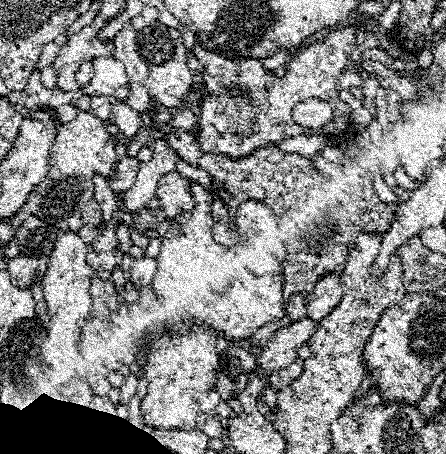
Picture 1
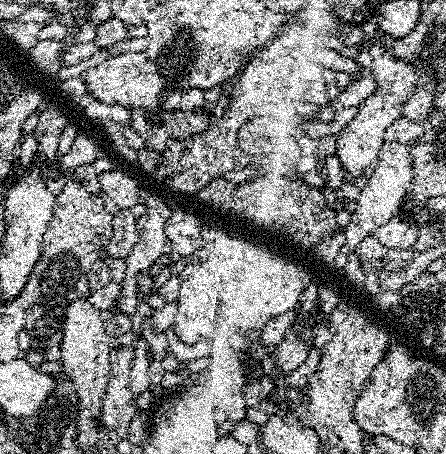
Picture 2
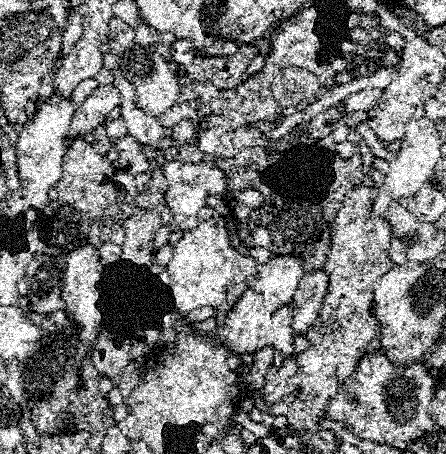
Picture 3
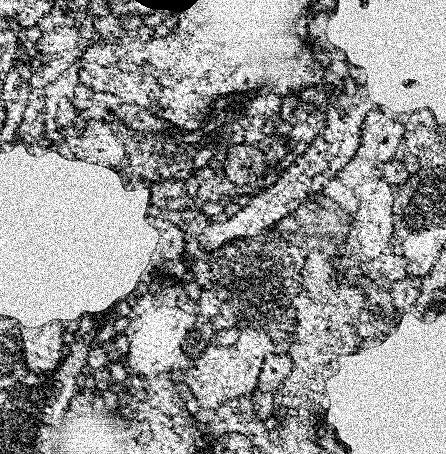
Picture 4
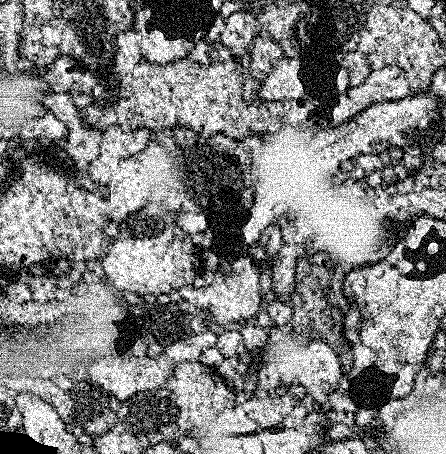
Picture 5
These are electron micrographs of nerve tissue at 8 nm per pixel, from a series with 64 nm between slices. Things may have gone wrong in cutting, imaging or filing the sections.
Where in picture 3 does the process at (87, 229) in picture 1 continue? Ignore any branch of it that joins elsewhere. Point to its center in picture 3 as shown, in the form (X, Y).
(109, 254)

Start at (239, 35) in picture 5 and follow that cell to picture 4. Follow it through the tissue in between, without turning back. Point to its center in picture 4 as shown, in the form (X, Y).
(405, 293)

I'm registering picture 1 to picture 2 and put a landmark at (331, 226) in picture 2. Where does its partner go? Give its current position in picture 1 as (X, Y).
(382, 214)

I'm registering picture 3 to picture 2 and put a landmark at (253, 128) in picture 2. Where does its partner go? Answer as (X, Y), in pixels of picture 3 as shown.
(288, 81)

